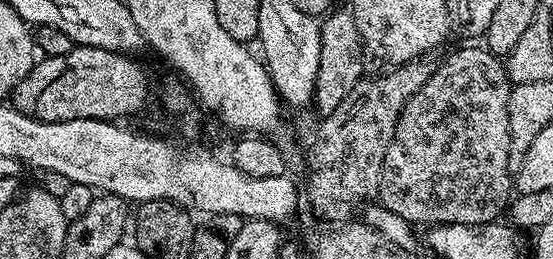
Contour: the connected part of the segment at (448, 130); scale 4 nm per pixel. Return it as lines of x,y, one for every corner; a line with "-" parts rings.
462,46
466,47
452,52
442,64
439,62
432,77
428,77
425,85
406,100
394,139
382,162
377,198
381,206
404,217
404,221
411,225
493,223
501,216
498,215
501,211
503,214
507,210
512,199
512,172
508,165
508,101
512,84
499,56
481,46

